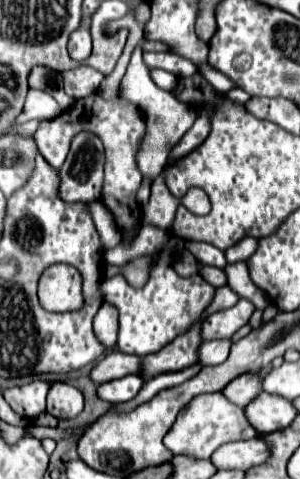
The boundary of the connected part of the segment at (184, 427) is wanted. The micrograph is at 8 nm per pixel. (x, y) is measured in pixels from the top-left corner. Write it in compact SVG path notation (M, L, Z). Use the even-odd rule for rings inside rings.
M207 393L195 397L179 415L169 433L165 435L163 443L173 455L189 455L197 459L209 459L221 445L229 441L253 439L259 437L259 431L249 423L245 409L231 403L223 393Z

